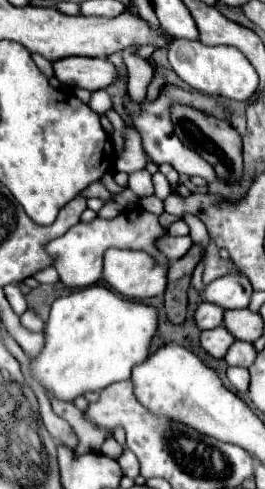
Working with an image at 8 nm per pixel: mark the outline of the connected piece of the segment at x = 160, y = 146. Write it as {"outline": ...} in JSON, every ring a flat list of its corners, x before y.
{"outline":[[164,86,160,90,160,96,154,100,154,102,148,102,144,100,140,106,138,104,132,104,130,98,126,98,126,108,130,110,130,116,132,116,132,122,134,122,134,128,138,130,138,134,142,136,142,146,146,150,146,154,156,162,156,164,170,164,174,166,174,170,178,174,186,174,186,176,202,176,206,182,212,182,216,178,216,172,214,168,194,150,190,150,188,146,180,144,180,140,174,136,174,130,172,130,172,122,170,122,170,104,180,103,187,106,192,106,206,114,212,114,216,118,228,121,228,112,226,108,222,108,220,104,216,104,217,98,210,97,205,94,190,94,190,92,184,92,176,86]]}

